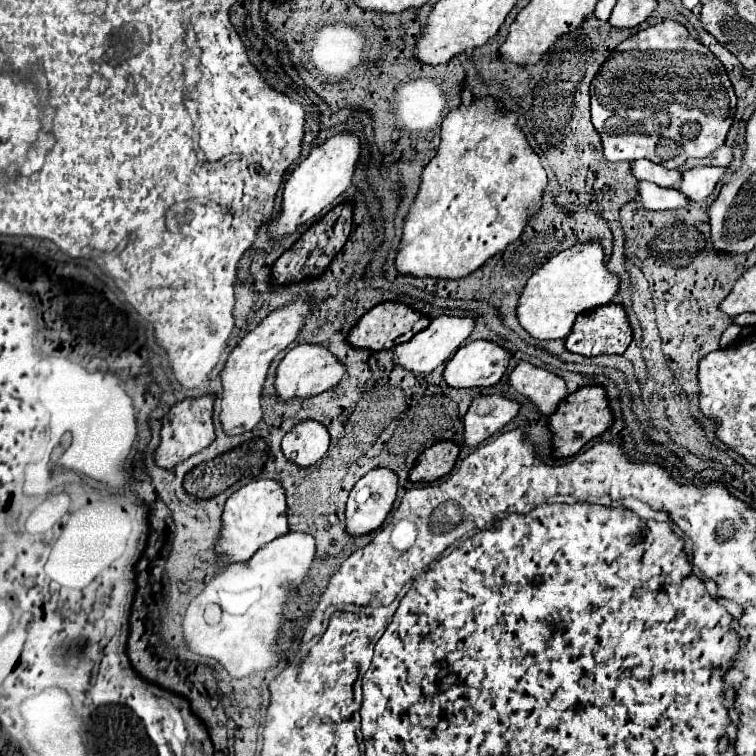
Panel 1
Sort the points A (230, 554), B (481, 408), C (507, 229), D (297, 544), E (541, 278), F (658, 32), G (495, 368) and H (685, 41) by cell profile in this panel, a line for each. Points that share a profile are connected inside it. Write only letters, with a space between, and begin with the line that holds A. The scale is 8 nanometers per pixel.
A
B
C
D
E
F H
G

